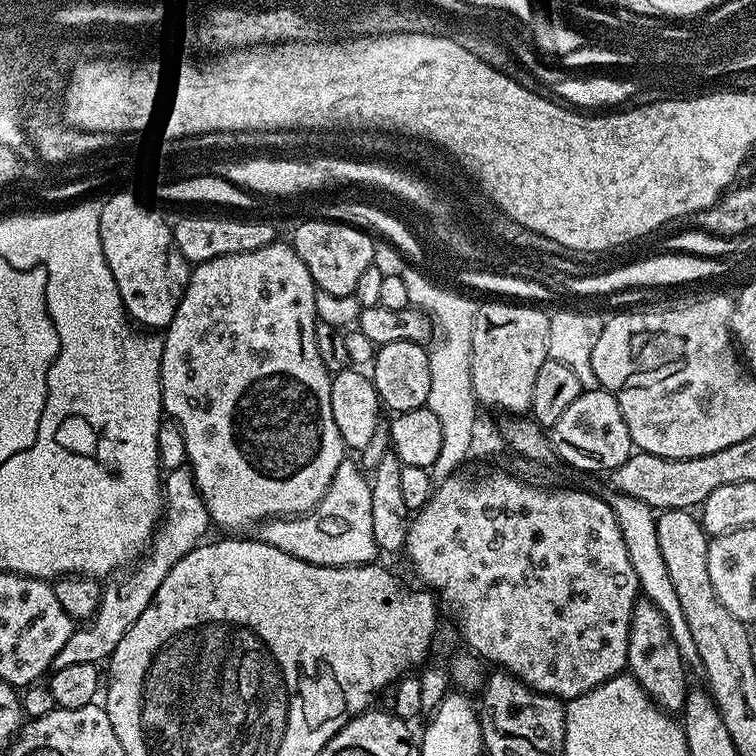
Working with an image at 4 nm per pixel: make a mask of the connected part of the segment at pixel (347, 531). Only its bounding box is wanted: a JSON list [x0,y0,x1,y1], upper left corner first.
[258,458,377,568]

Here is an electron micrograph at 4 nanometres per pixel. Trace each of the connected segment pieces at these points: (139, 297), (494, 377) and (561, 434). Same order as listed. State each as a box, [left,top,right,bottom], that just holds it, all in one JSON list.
[[100,191,190,330],[473,303,550,414],[550,390,634,472]]

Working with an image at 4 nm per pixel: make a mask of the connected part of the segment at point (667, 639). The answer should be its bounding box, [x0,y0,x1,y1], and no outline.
[627,598,690,714]

